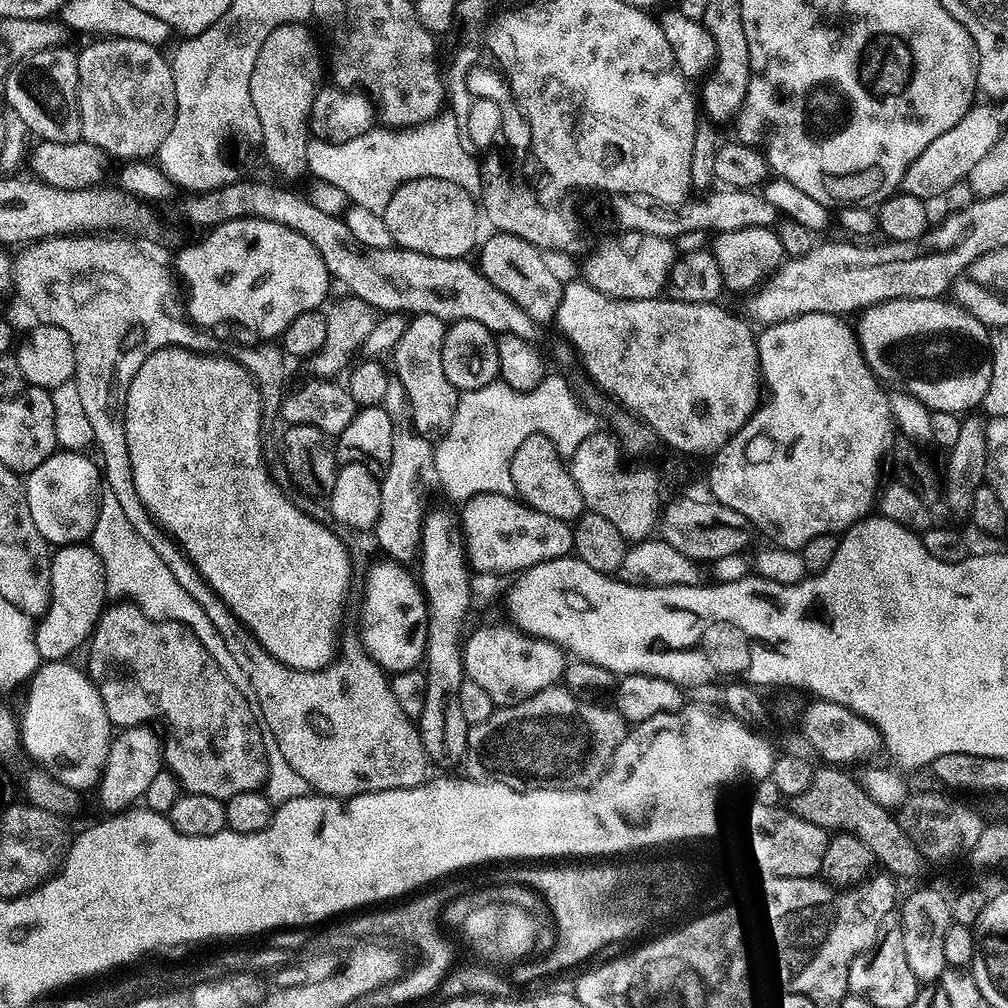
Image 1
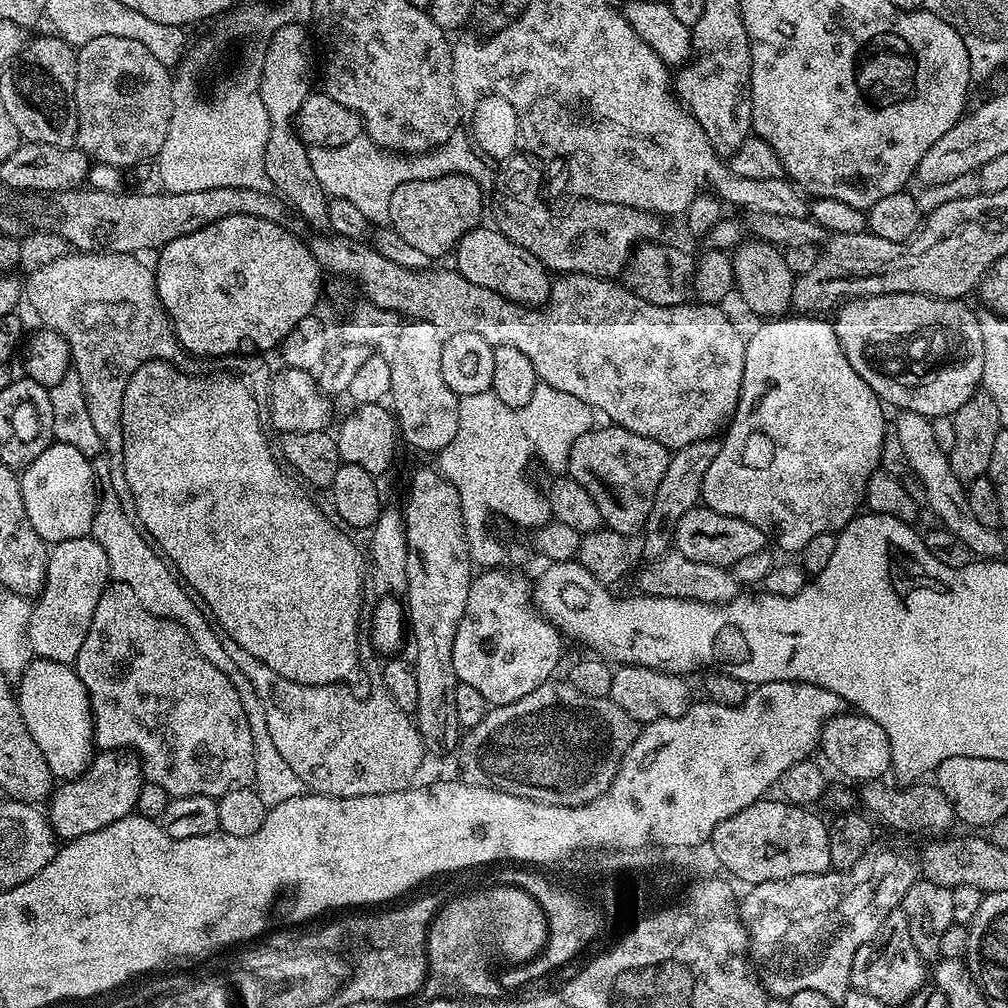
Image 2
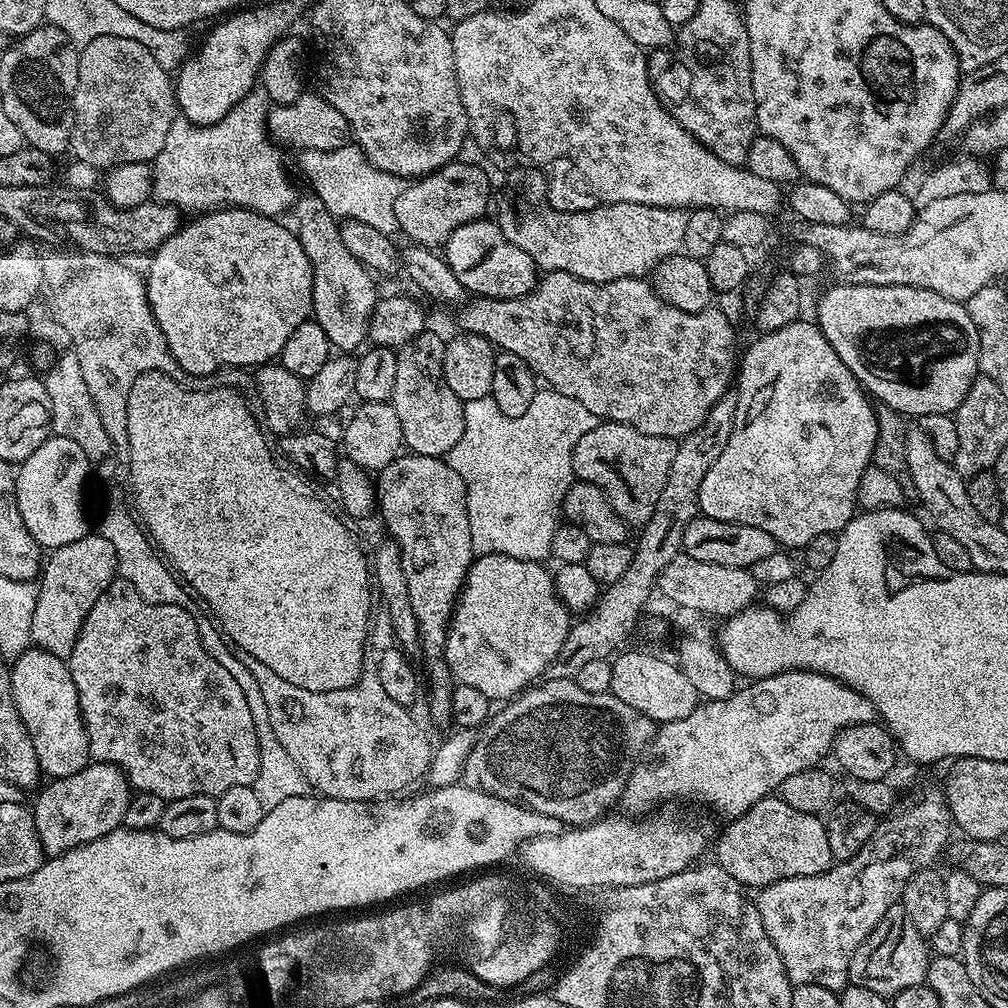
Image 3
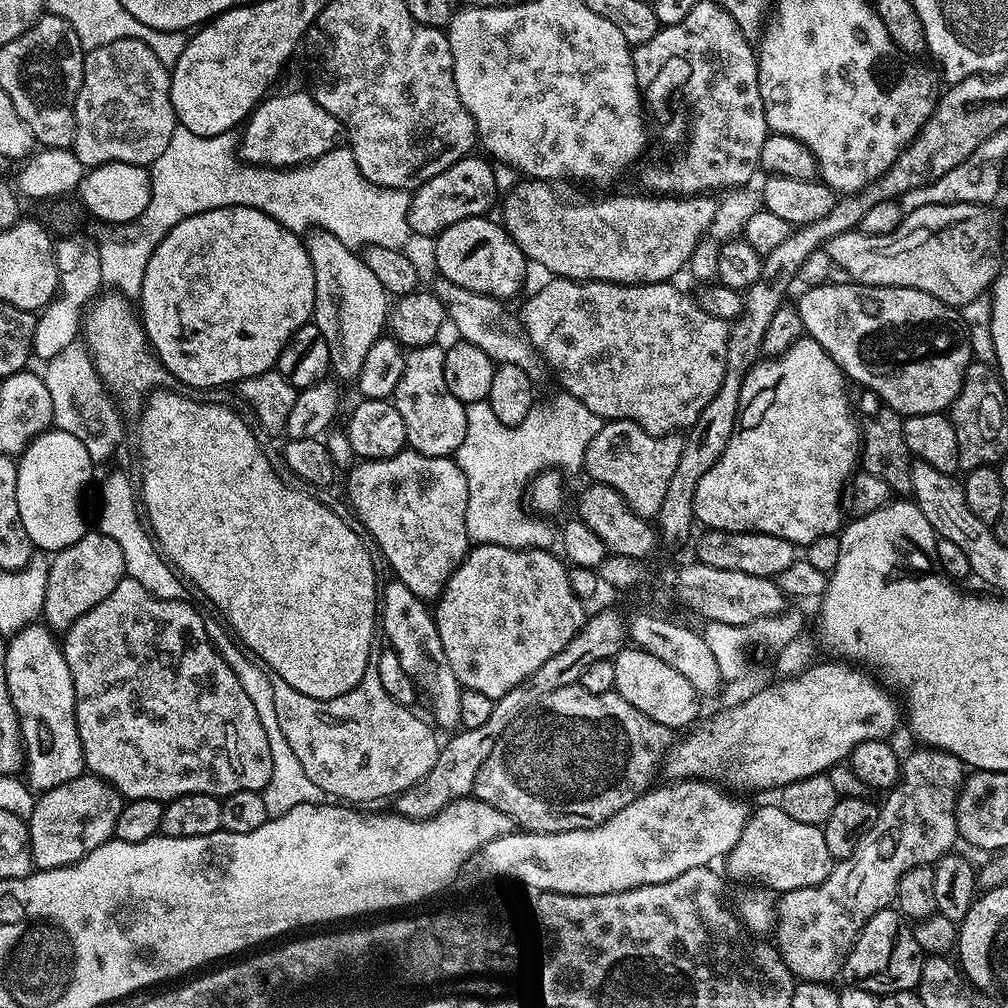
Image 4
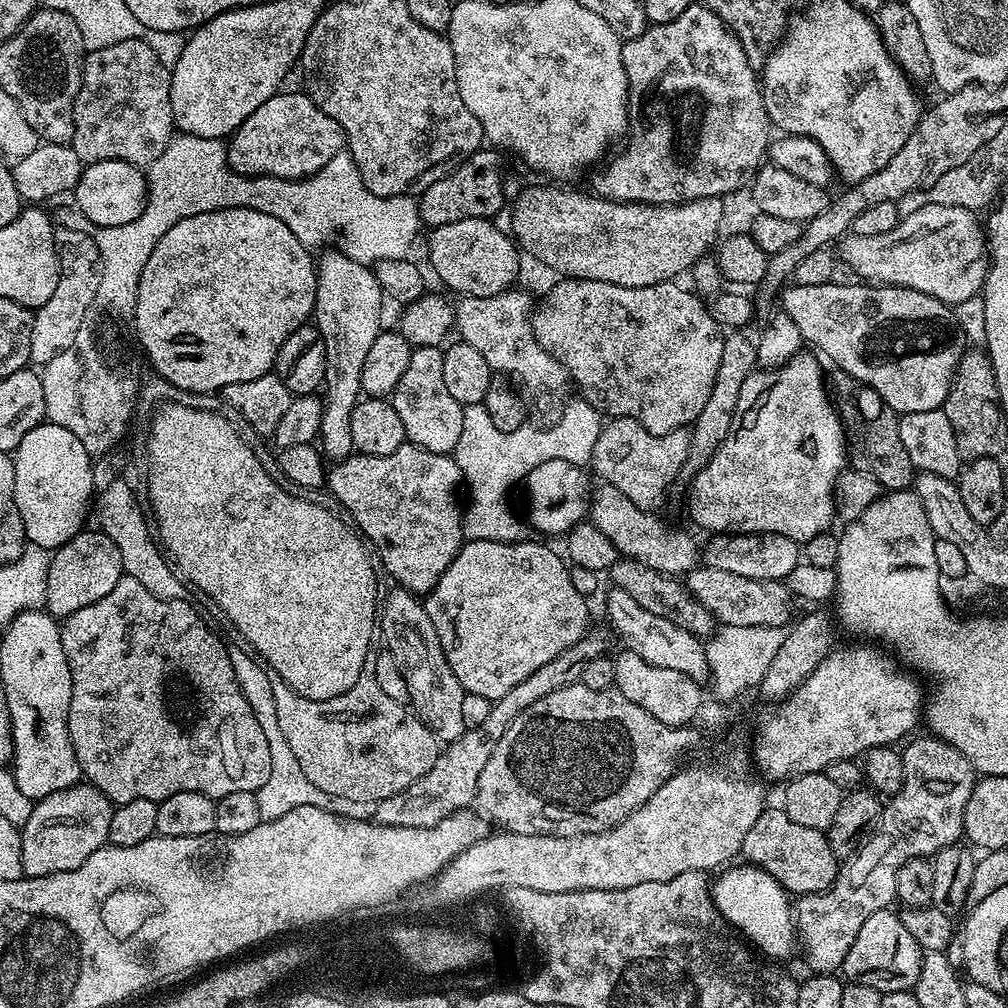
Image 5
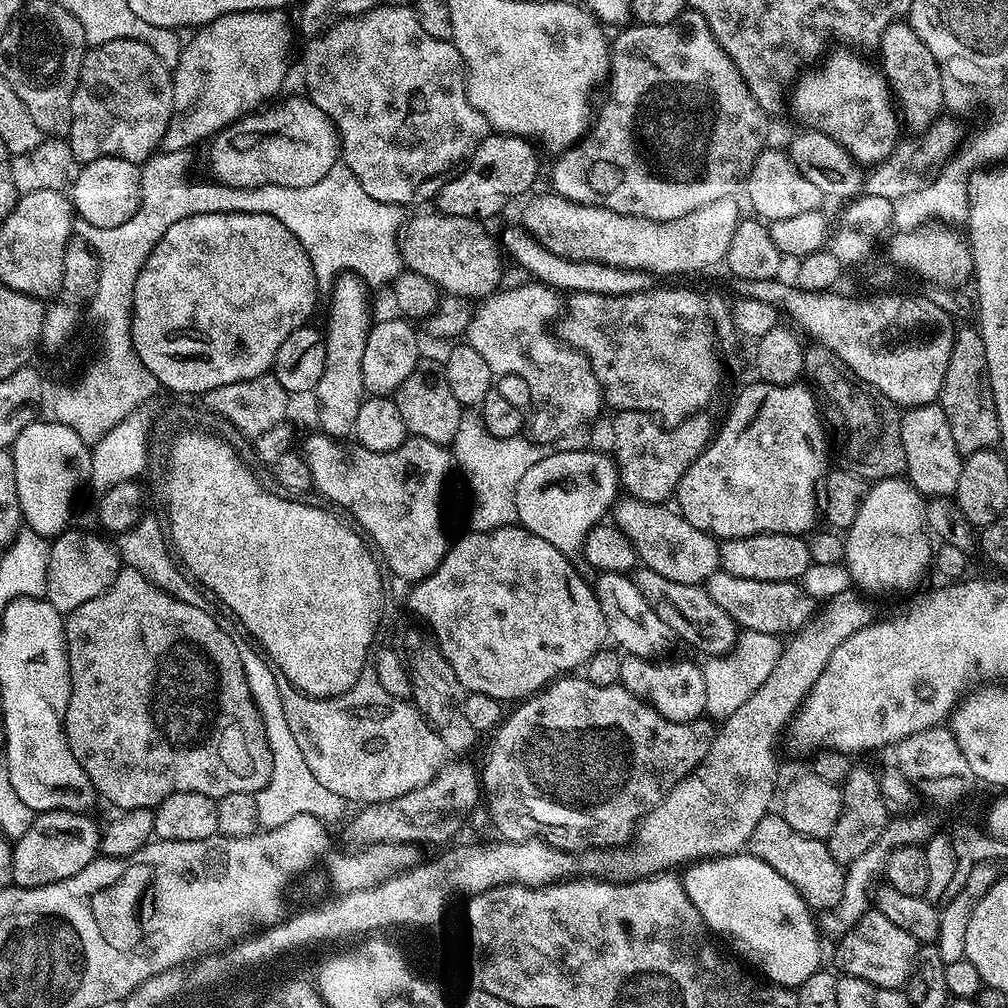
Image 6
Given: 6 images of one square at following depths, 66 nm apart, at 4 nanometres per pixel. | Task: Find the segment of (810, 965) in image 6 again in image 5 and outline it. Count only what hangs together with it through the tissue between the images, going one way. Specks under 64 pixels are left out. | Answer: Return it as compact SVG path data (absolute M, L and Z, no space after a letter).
M729 867L724 870L729 872L721 871L719 873L721 876L714 880L711 889L716 908L733 929L747 937L765 957L780 958L776 956L790 955L792 947L794 949L797 947L798 938L794 923L794 904L789 893L785 892L784 887L761 868L743 867Z

